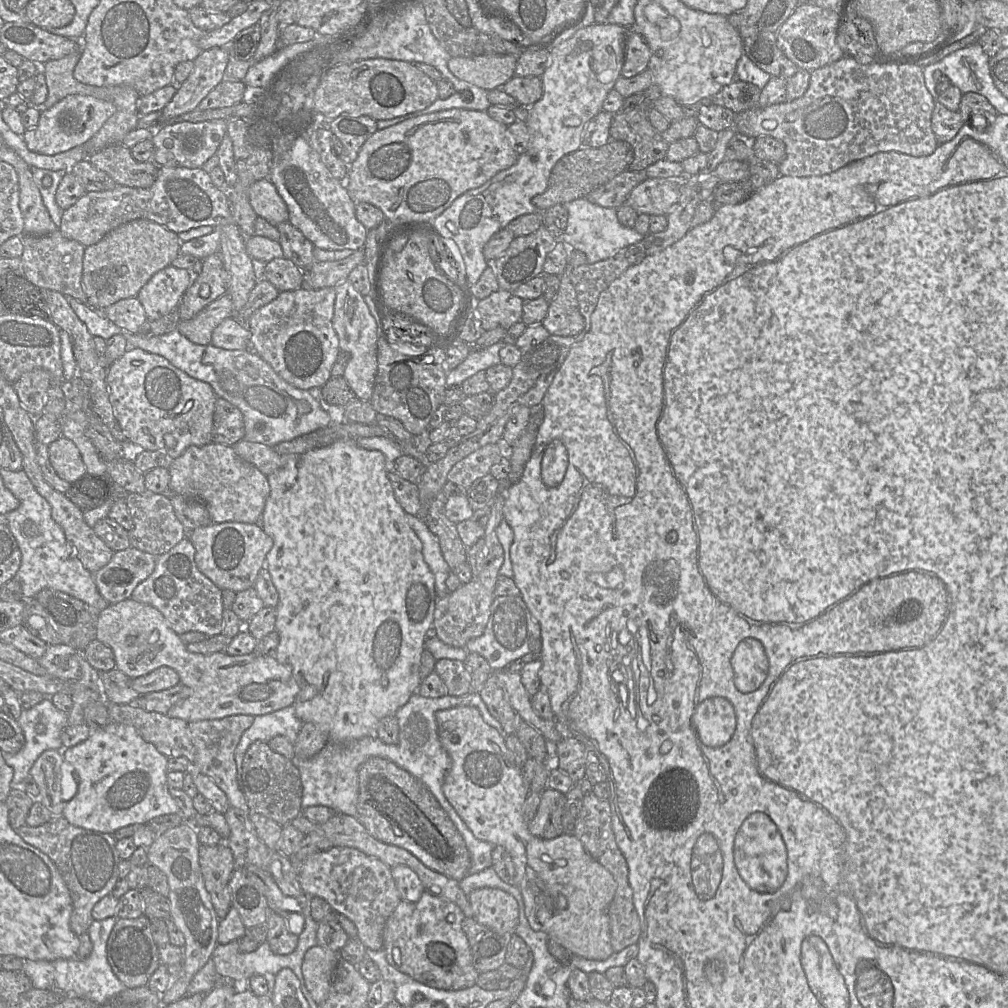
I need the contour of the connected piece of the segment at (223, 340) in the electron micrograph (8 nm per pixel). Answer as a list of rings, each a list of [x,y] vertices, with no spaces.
[[[226,318],[214,329],[211,344],[226,350],[250,350],[250,330],[237,319]]]

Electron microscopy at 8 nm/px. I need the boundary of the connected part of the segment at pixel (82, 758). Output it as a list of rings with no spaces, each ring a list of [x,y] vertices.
[[[113,721],[102,729],[92,729],[92,733],[85,741],[63,749],[61,772],[73,773],[78,790],[66,803],[62,816],[75,826],[112,834],[125,826],[148,824],[158,816],[180,813],[180,808],[169,793],[167,765],[168,758],[153,744],[145,741],[133,726]]]

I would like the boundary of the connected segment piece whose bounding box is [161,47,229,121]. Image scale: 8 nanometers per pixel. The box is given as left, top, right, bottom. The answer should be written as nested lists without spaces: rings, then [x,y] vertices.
[[[227,47],[203,50],[193,61],[189,77],[177,86],[172,100],[161,111],[162,121],[196,110],[200,102],[225,79],[228,60]]]

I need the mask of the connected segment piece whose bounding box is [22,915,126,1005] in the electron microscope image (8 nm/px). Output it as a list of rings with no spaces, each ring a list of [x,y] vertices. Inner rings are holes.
[[[118,918],[94,920],[88,929],[93,950],[86,959],[58,959],[55,961],[25,960],[22,971],[29,977],[33,988],[62,993],[66,997],[79,997],[98,1005],[106,1003],[114,995],[126,989],[116,977],[107,958],[107,941]]]

